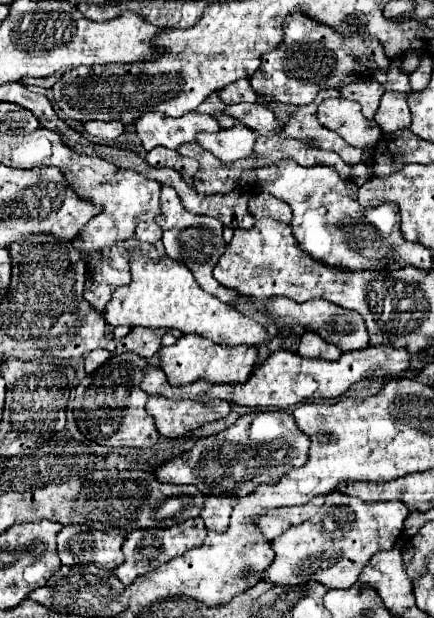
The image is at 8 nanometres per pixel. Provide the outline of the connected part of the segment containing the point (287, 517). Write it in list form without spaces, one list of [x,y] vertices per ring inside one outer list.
[[[312,504],[292,506],[292,508],[282,508],[282,510],[270,510],[262,516],[258,516],[258,528],[272,542],[276,536],[286,532],[290,526],[296,526],[296,524],[312,518],[316,512],[318,512],[318,508]]]

